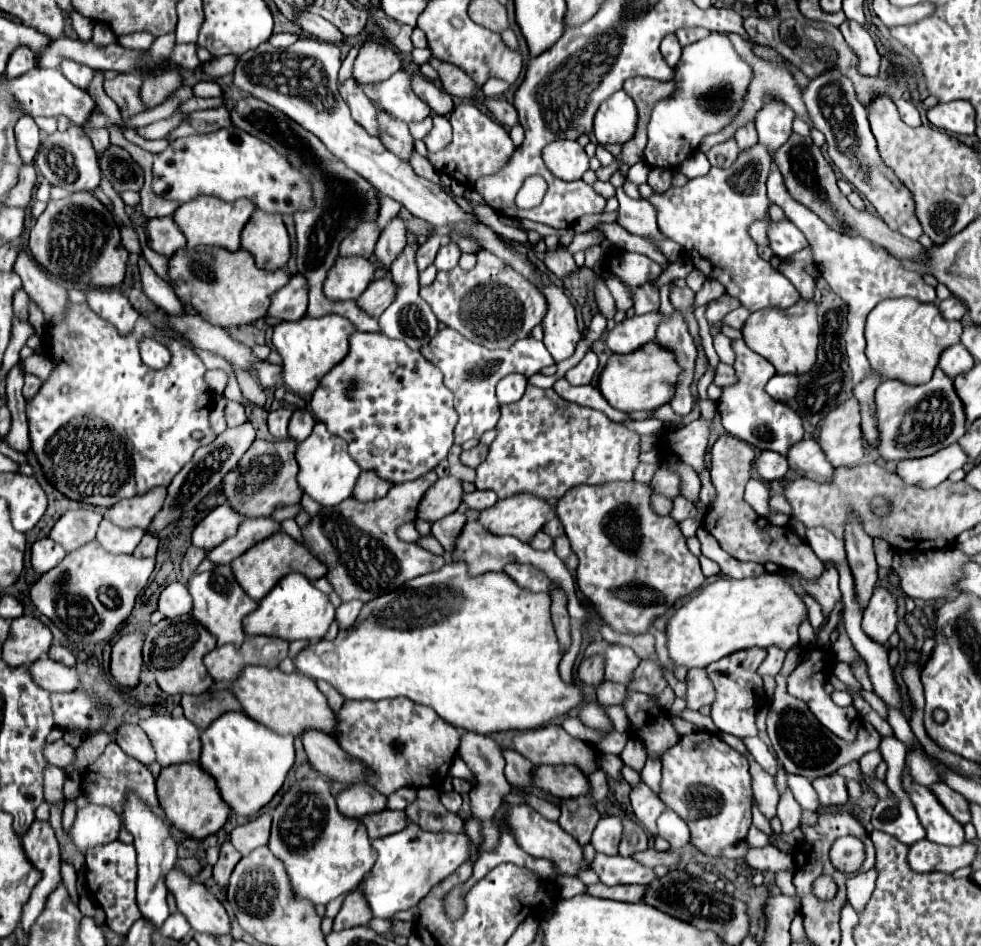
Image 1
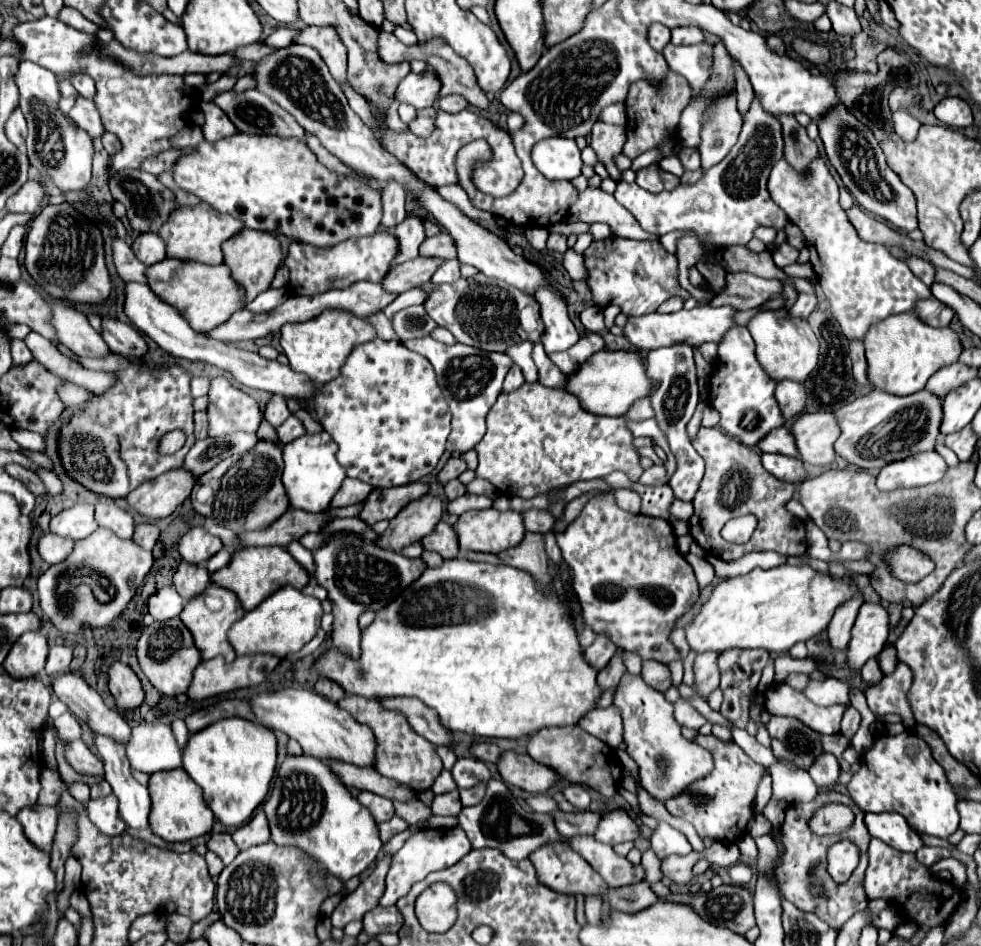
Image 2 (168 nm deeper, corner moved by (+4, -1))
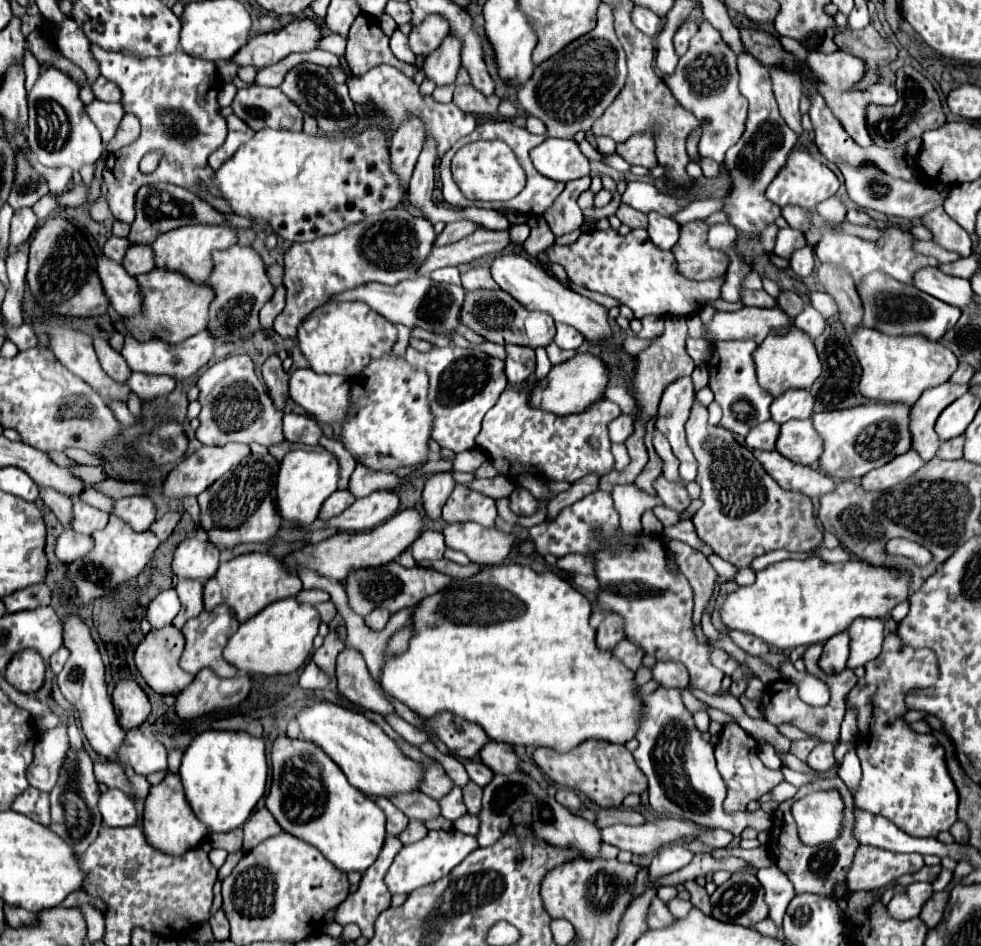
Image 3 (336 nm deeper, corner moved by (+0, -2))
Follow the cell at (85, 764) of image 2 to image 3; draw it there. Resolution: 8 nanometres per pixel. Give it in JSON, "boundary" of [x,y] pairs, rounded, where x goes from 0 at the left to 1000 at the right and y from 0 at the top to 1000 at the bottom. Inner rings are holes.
{"boundary":[[[98,805],[96,808],[96,818],[98,818],[98,825],[100,827],[106,827],[110,833],[120,833],[128,839],[135,839],[135,829],[126,816],[124,810],[116,808],[116,805]]]}

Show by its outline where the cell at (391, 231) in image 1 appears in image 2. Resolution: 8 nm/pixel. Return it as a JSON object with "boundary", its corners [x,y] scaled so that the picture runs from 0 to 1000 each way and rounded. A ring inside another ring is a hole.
{"boundary":[[[391,196],[389,202],[389,236],[387,240],[391,244],[400,244],[404,238],[408,238],[414,232],[414,221],[412,221],[414,208],[412,202],[408,200],[408,196]]]}

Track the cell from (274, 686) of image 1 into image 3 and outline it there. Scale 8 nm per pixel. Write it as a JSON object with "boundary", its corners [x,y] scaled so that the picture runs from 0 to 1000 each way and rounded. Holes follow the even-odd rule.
{"boundary":[[[328,742],[318,748],[310,748],[304,755],[304,763],[308,778],[328,789],[330,795],[349,812],[355,827],[371,839],[400,844],[404,839],[418,839],[428,833],[428,825],[432,822],[430,808],[410,797],[406,786],[396,780],[385,765],[377,763],[369,755],[357,753],[345,744]]]}

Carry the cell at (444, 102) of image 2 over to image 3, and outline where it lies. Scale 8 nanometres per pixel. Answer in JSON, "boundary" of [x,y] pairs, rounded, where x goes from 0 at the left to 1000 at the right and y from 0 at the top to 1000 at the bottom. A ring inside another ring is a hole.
{"boundary":[[[473,89],[473,91],[463,93],[463,110],[471,118],[479,118],[479,121],[506,121],[510,112],[510,104],[506,99],[493,101],[481,91]]]}

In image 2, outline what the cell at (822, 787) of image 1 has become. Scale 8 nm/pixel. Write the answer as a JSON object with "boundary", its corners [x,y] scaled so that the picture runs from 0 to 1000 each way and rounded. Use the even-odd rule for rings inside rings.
{"boundary":[[[840,796],[840,800],[836,800],[836,804],[832,804],[824,817],[834,834],[848,834],[856,821],[856,809],[850,798]]]}

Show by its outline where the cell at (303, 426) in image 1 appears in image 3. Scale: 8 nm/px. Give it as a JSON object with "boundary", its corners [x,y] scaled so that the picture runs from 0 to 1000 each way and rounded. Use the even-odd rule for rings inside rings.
{"boundary":[[[292,438],[290,440],[290,461],[294,467],[324,471],[328,463],[328,452],[322,444],[308,438]]]}

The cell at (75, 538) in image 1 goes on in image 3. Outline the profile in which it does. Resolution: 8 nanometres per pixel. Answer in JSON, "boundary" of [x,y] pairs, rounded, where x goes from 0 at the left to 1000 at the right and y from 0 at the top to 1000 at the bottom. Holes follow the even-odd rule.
{"boundary":[[[75,529],[75,552],[73,560],[84,562],[84,564],[94,564],[98,560],[104,560],[110,554],[110,543],[84,531]]]}

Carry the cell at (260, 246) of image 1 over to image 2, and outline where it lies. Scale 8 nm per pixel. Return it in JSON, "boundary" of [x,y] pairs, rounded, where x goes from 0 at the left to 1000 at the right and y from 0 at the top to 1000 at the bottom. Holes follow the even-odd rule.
{"boundary":[[[249,240],[247,244],[243,244],[239,251],[234,251],[228,257],[228,276],[236,284],[236,293],[241,293],[241,297],[245,297],[249,301],[249,305],[253,310],[253,318],[257,318],[263,310],[267,310],[269,305],[275,303],[287,274],[290,274],[290,270],[287,270],[285,255],[279,246],[273,246],[273,244]]]}

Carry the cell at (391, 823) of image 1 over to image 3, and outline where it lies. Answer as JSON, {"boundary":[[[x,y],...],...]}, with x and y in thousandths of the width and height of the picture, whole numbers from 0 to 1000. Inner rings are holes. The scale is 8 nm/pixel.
{"boundary":[[[420,867],[420,869],[416,871],[416,875],[406,882],[406,886],[408,886],[408,890],[410,890],[412,894],[416,894],[416,892],[422,892],[422,890],[430,888],[434,882],[436,882],[436,875],[434,875],[430,869]]]}

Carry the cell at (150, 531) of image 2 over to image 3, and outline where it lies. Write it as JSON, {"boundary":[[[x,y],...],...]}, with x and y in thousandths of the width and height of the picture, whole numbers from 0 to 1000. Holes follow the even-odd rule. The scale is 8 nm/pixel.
{"boundary":[[[169,541],[163,550],[159,550],[157,554],[155,554],[155,562],[163,569],[163,571],[169,571],[173,564],[175,564],[175,560],[177,560],[177,556],[183,552],[183,541]]]}

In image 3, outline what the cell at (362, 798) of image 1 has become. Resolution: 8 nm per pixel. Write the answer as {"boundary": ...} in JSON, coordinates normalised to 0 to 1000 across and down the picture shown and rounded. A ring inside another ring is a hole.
{"boundary":[[[383,844],[383,850],[391,856],[396,869],[393,869],[393,879],[398,884],[406,884],[414,873],[416,873],[416,865],[396,846],[396,844]]]}

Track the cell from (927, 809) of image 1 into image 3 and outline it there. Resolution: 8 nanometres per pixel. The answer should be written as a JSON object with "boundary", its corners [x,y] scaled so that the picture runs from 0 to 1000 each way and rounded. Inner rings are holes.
{"boundary":[[[907,668],[901,674],[897,693],[881,706],[881,717],[862,734],[862,746],[873,751],[873,797],[881,816],[871,850],[905,865],[930,884],[954,886],[956,879],[966,877],[975,869],[977,837],[966,818],[960,786],[948,776],[932,774],[922,761],[926,732],[956,723],[954,691],[948,685],[930,685],[913,668]]]}

